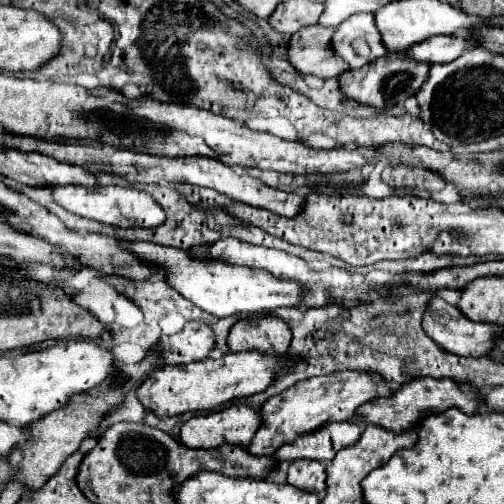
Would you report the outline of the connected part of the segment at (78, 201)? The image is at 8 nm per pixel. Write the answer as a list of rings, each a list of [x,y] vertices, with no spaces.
[[[55,186],[53,188],[53,200],[75,216],[97,220],[101,224],[109,224],[109,226],[117,226],[117,228],[131,228],[131,226],[155,228],[165,220],[165,212],[161,210],[161,206],[147,192],[141,192],[135,188],[107,186],[107,192],[105,192],[105,188]]]

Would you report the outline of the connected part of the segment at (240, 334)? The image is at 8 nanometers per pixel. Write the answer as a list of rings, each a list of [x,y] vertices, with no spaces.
[[[255,316],[243,318],[233,324],[227,346],[231,352],[265,352],[265,354],[285,354],[291,344],[289,326],[277,316]]]

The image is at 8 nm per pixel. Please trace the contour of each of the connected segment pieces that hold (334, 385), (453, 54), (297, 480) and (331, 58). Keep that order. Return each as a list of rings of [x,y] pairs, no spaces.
[[[341,370],[327,376],[309,378],[297,382],[295,386],[287,388],[283,394],[271,396],[261,406],[261,428],[253,436],[249,450],[255,456],[273,456],[279,446],[293,442],[297,436],[317,430],[327,422],[353,422],[357,418],[357,408],[373,402],[377,398],[389,398],[393,392],[389,390],[387,382],[379,378],[379,374],[369,374],[361,370]]]
[[[439,36],[439,38],[427,38],[427,42],[417,42],[415,46],[409,46],[405,54],[415,62],[443,64],[443,62],[455,60],[467,46],[471,46],[471,42],[463,36]]]
[[[293,460],[289,464],[289,476],[287,482],[301,488],[301,490],[311,490],[311,492],[325,492],[325,480],[327,472],[321,462],[315,460]]]
[[[305,26],[301,30],[297,30],[291,36],[291,42],[287,46],[287,56],[291,66],[299,72],[299,74],[313,74],[317,78],[333,78],[339,76],[341,72],[349,70],[349,66],[331,50],[331,34],[335,30],[323,30],[321,26]]]

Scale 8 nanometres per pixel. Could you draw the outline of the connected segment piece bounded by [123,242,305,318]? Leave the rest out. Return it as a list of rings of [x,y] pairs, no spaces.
[[[123,242],[127,250],[131,250],[141,260],[147,260],[153,266],[159,266],[169,284],[183,294],[187,300],[191,300],[197,308],[209,312],[211,316],[225,318],[237,312],[245,314],[269,314],[275,308],[289,306],[299,308],[299,304],[305,300],[305,290],[299,286],[293,278],[277,278],[267,270],[261,268],[249,268],[249,266],[237,266],[237,264],[223,264],[215,260],[193,260],[187,250],[171,248],[171,246],[159,246],[151,242]]]

